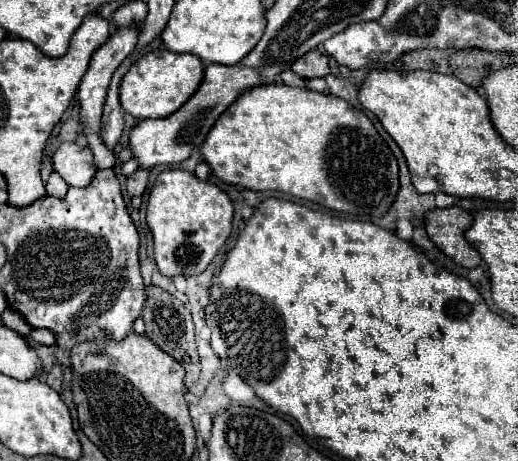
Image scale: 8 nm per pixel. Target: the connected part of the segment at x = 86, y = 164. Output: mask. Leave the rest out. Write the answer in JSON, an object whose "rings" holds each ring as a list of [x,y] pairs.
{"rings":[[[77,138],[77,142],[63,142],[53,154],[53,170],[69,186],[85,186],[95,176],[97,168],[93,162],[91,148]]]}

